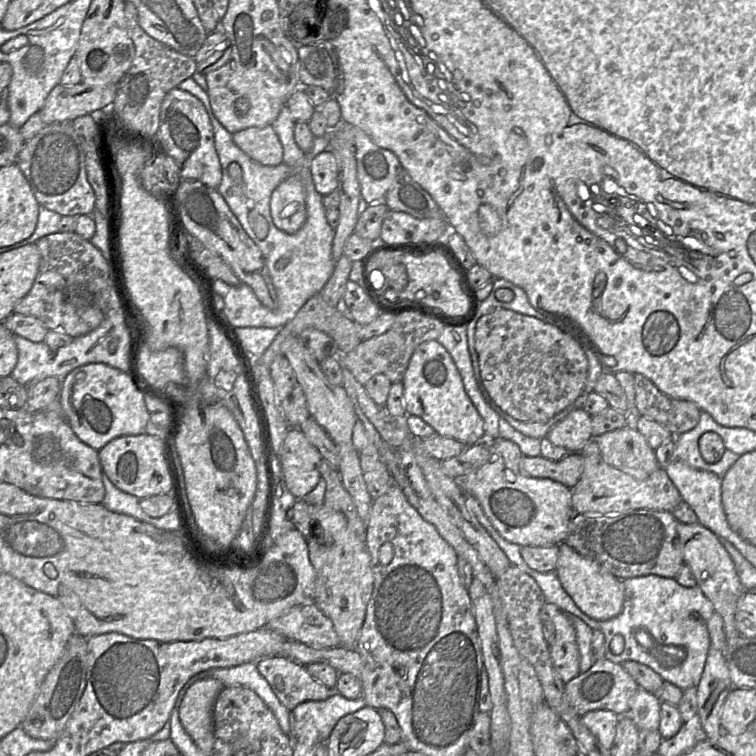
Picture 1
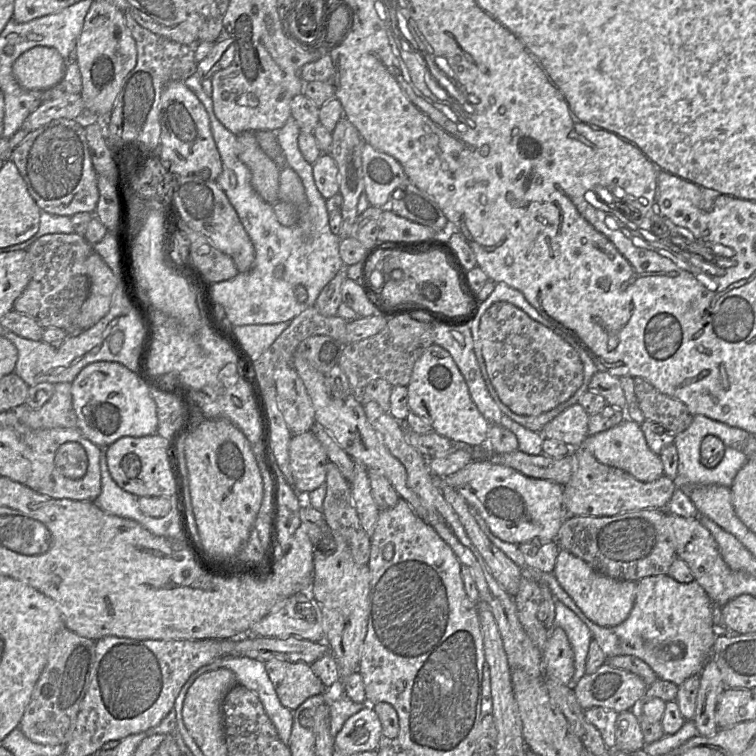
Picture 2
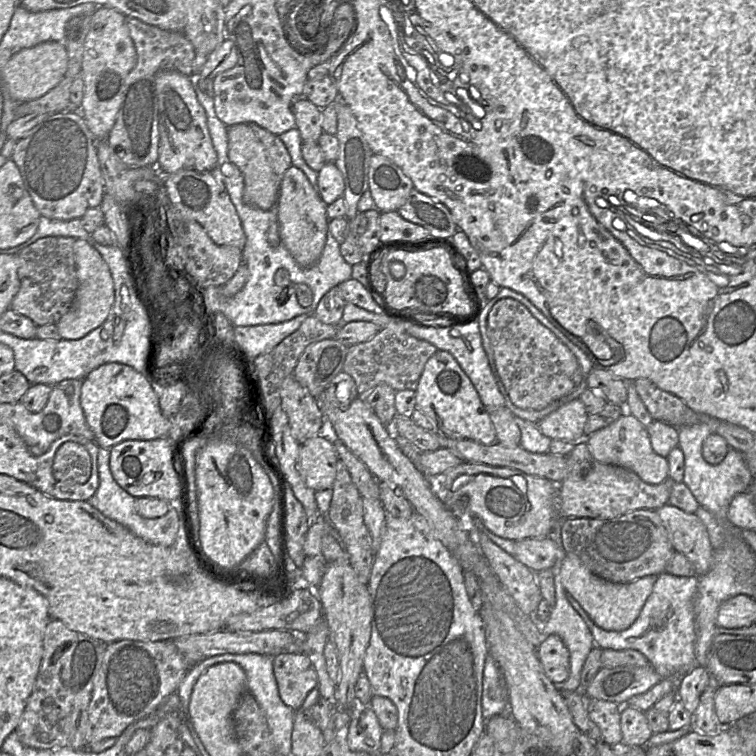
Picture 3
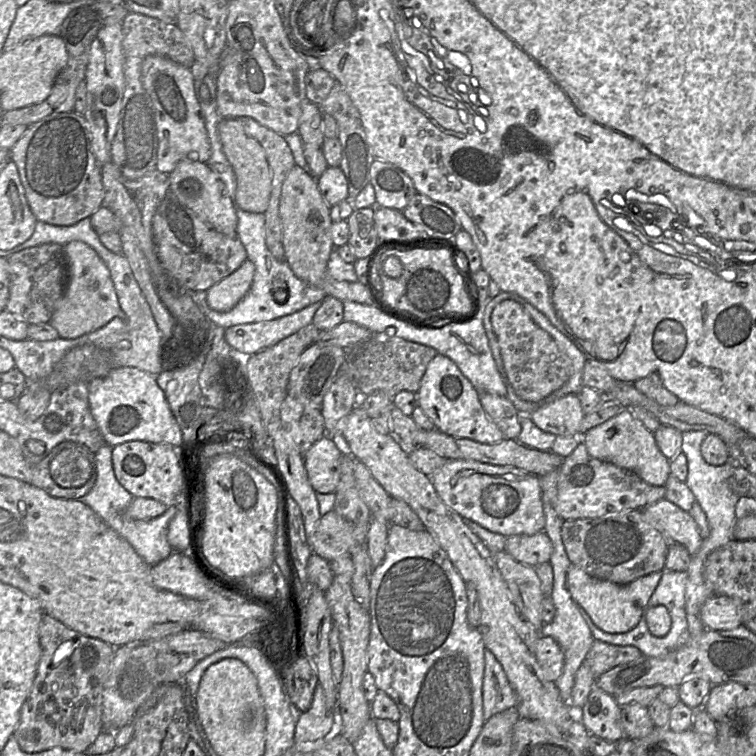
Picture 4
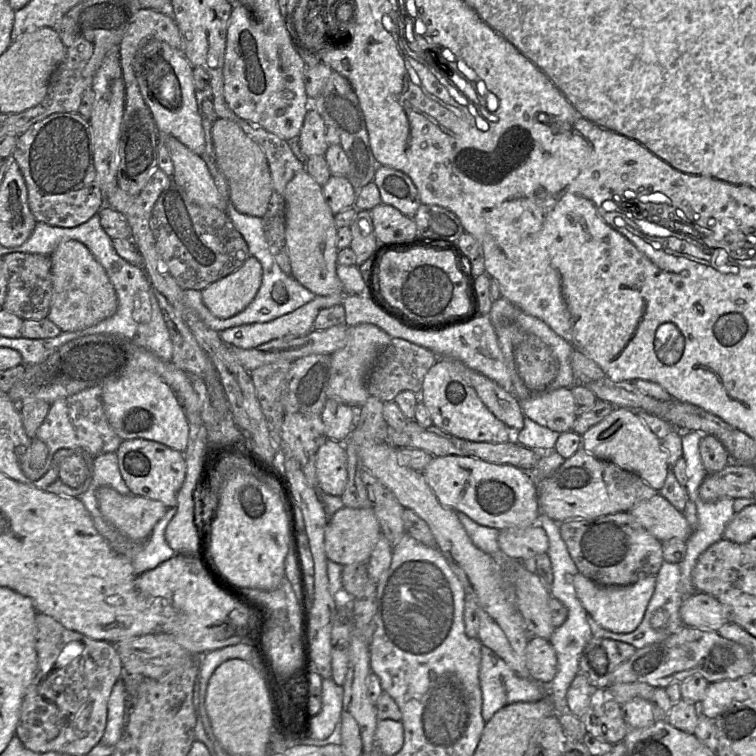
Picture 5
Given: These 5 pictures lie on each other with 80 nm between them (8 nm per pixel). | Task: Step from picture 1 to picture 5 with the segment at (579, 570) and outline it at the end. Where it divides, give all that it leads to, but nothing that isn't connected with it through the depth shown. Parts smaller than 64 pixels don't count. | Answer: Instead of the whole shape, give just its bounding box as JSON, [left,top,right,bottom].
[566,572,656,634]

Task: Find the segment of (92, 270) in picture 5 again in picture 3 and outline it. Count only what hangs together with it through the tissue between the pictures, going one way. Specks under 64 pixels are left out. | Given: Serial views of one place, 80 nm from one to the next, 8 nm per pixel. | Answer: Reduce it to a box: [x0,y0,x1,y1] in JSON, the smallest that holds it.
[56,239,114,339]

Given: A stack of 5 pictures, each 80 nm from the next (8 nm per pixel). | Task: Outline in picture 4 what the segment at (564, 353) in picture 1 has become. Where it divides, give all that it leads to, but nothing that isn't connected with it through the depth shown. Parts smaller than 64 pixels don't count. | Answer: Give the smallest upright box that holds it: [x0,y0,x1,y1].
[491,300,570,402]

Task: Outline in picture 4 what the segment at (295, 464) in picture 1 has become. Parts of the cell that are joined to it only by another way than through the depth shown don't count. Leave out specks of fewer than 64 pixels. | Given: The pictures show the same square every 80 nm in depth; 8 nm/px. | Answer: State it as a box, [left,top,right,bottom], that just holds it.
[303,435,346,493]

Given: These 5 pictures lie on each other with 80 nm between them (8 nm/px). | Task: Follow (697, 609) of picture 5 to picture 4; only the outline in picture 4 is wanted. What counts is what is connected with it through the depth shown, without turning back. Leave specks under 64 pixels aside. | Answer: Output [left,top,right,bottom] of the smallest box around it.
[700,595,742,631]

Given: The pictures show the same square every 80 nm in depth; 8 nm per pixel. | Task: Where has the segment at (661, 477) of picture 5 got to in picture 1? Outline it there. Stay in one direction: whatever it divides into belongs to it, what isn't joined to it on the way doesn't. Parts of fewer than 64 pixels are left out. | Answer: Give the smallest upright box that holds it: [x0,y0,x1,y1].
[592,423,660,479]

